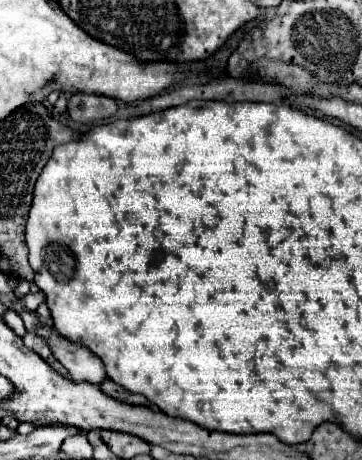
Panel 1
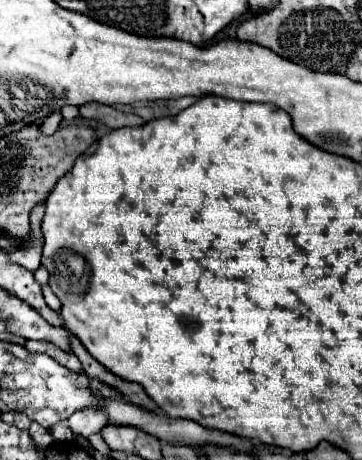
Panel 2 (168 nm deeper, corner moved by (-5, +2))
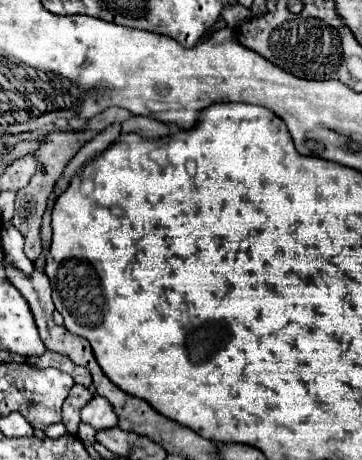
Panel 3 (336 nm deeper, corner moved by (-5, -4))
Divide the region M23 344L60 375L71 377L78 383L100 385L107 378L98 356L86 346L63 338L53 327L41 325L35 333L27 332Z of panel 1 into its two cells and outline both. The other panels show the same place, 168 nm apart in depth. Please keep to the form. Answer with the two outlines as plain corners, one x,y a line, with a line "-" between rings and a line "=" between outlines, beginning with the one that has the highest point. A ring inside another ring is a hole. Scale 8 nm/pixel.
41,325
35,332
46,340
54,358
66,368
69,377
78,383
100,385
107,378
102,360
86,346
63,338
53,327
=
27,332
27,334
23,337
23,344
29,350
33,350
36,354
40,355
41,358
43,358
43,360
60,375
69,377
69,373
66,368
64,368
64,366
62,366
62,364
54,358
54,355
52,355
52,351
48,347
44,338
35,335
35,333

